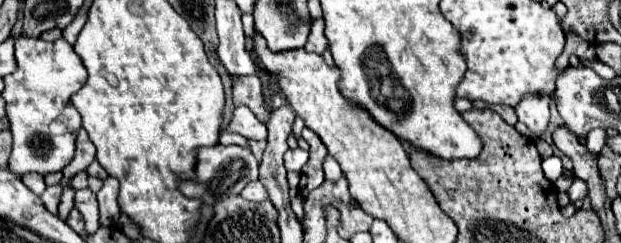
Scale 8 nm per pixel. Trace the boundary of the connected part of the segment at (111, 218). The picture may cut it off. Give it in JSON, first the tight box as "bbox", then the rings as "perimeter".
{"bbox":[99,177,121,225],"perimeter":[[[107,177],[101,191],[99,191],[99,211],[101,211],[101,225],[115,225],[121,211],[119,211],[119,203],[117,203],[117,195],[119,195],[119,181],[115,177]]]}

